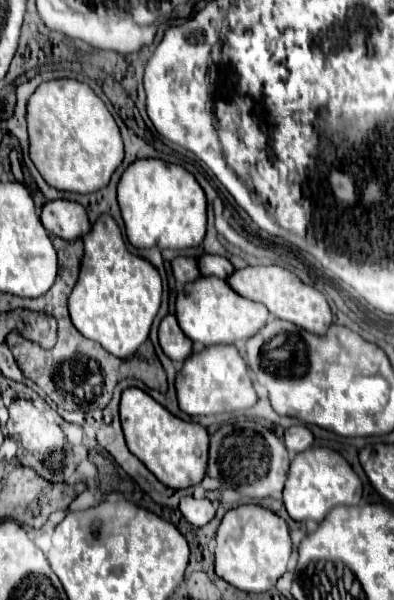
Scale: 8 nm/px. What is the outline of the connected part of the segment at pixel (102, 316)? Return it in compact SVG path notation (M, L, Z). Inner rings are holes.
M102 213L92 223L92 229L88 231L88 235L82 237L82 241L84 241L84 257L80 261L80 275L68 297L68 309L70 309L72 323L84 337L98 341L108 353L120 359L128 359L148 339L150 325L160 309L160 297L162 297L160 273L150 261L128 251L116 221L108 213Z

